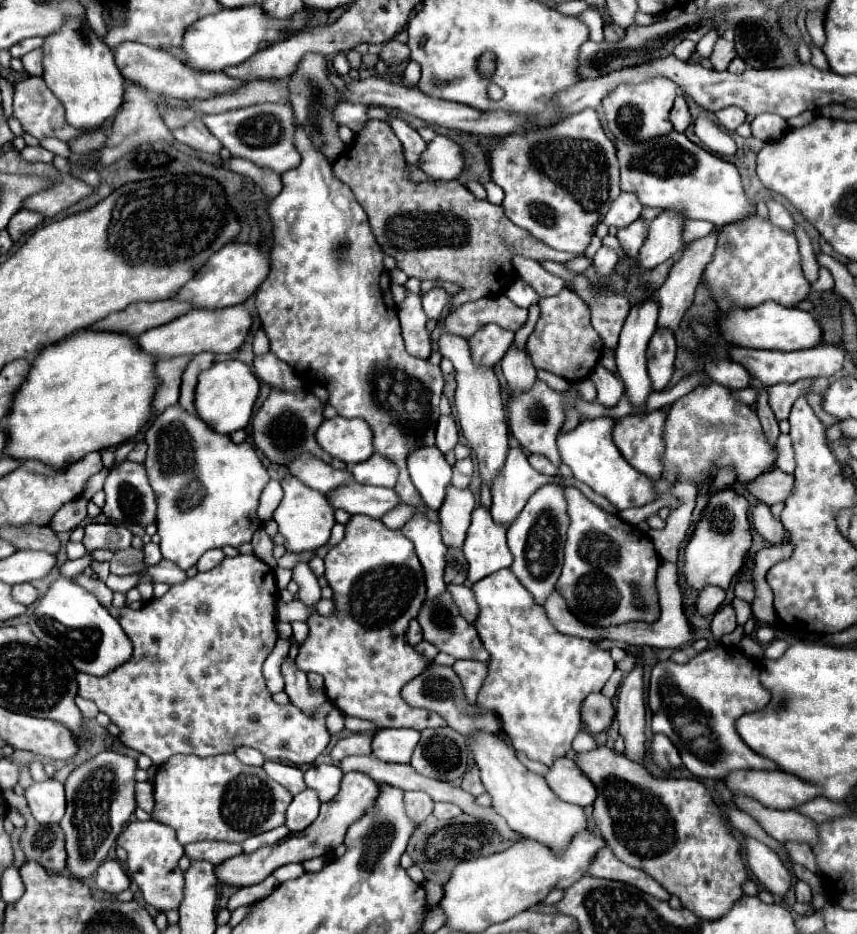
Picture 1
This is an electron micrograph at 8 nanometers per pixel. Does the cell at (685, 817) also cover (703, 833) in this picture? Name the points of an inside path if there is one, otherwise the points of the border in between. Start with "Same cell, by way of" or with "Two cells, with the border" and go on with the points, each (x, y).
Same cell, by way of (702, 836)

